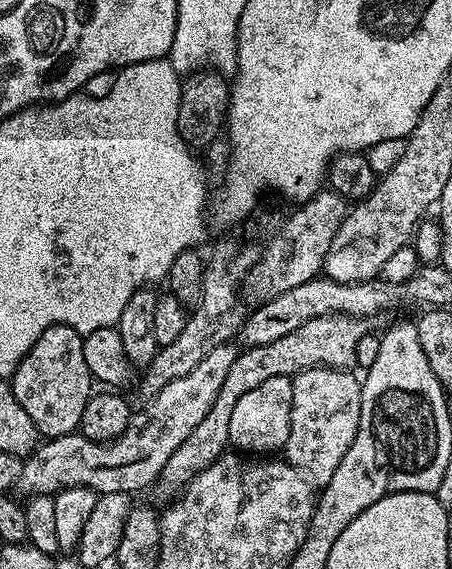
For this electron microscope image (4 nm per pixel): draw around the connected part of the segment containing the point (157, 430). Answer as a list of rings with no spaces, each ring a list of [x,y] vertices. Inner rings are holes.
[[[232,343],[219,344],[209,352],[185,378],[177,378],[177,382],[169,382],[161,394],[157,394],[153,399],[146,401],[142,406],[143,409],[136,411],[132,415],[129,426],[121,433],[116,440],[102,441],[90,440],[85,438],[78,431],[69,433],[67,436],[57,436],[40,443],[30,456],[23,460],[23,473],[19,479],[18,491],[24,492],[24,497],[30,498],[35,496],[51,496],[61,488],[92,488],[94,492],[100,494],[117,494],[125,492],[136,494],[142,488],[150,489],[155,481],[159,479],[161,470],[165,462],[197,430],[197,422],[209,414],[209,406],[213,406],[216,401],[217,393],[221,390],[221,385],[225,382],[225,377],[229,374],[229,369],[233,366],[238,356],[238,349],[232,347]]]

